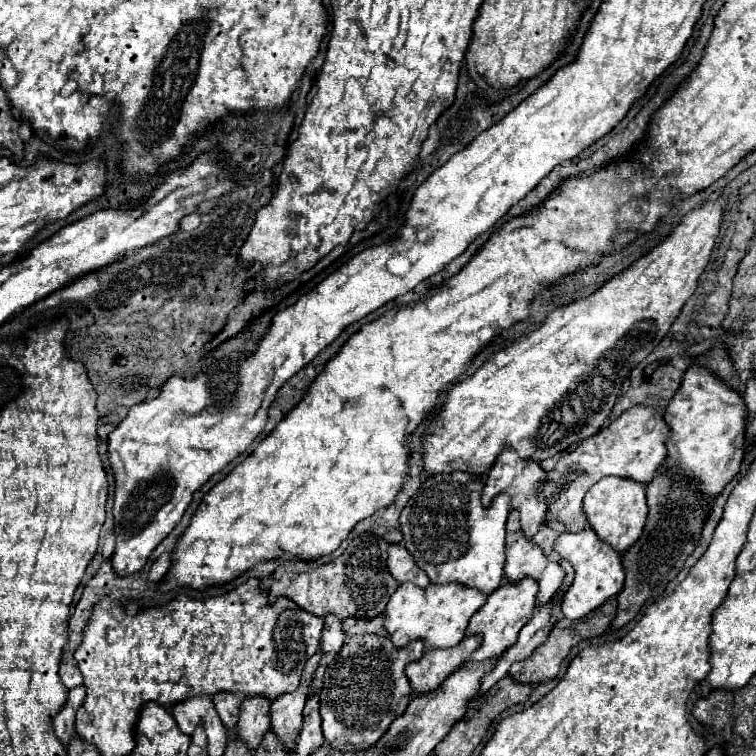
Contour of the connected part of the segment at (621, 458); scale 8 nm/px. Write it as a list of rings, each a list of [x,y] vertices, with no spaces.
[[[632,406],[622,416],[618,416],[614,422],[610,422],[598,436],[592,436],[584,442],[580,442],[574,450],[564,454],[552,468],[552,472],[546,472],[542,494],[546,498],[546,524],[552,520],[558,520],[566,526],[568,532],[584,530],[586,518],[582,516],[582,500],[584,494],[604,476],[620,476],[630,478],[640,484],[648,484],[654,474],[660,470],[664,458],[666,458],[666,440],[668,436],[668,424],[664,422],[654,408],[646,406]]]

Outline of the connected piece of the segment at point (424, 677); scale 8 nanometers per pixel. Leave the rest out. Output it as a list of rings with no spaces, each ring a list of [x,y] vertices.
[[[478,636],[464,638],[458,646],[448,650],[432,650],[422,660],[406,666],[406,678],[410,680],[412,694],[426,694],[438,688],[452,672],[456,672],[468,656],[480,646]]]

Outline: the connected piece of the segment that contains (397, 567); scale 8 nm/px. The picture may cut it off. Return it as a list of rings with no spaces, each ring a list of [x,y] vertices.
[[[392,544],[388,548],[388,572],[396,578],[398,584],[412,582],[420,588],[426,588],[430,584],[428,576],[414,564],[414,560],[408,556],[406,548],[402,544]]]

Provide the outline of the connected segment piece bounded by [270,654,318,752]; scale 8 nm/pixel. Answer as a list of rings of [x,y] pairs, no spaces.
[[[314,654],[314,658],[306,662],[302,684],[298,686],[298,690],[280,696],[270,706],[270,730],[276,734],[276,738],[284,744],[288,752],[294,752],[294,742],[302,730],[302,710],[308,698],[308,688],[314,678],[316,666],[318,666],[318,654]]]

